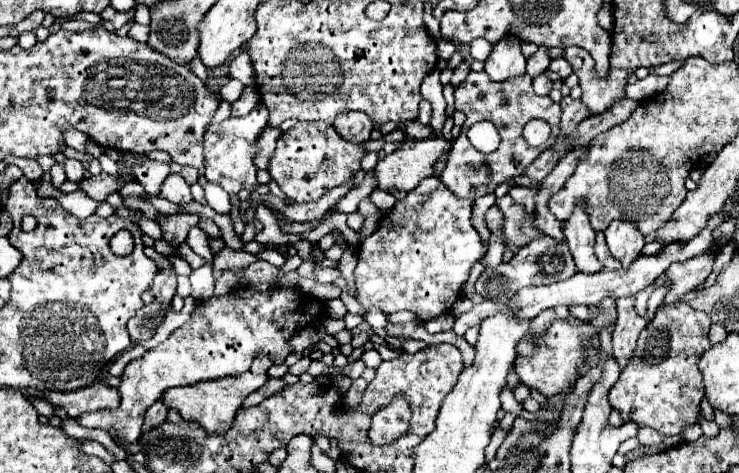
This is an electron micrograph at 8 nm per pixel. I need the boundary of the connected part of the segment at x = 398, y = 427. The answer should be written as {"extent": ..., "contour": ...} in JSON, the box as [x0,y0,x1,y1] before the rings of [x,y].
{"extent":[367,394,411,446],"contour":[[[397,394],[387,406],[377,410],[371,418],[371,428],[367,432],[373,446],[387,446],[407,434],[411,420],[411,406],[405,394]]]}

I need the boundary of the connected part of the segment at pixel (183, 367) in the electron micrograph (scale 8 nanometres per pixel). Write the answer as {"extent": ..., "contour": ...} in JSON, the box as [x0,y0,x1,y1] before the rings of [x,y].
{"extent":[79,288,325,444],"contour":[[[237,288],[225,296],[219,298],[209,298],[209,300],[201,300],[197,304],[197,308],[193,310],[191,318],[185,322],[185,326],[181,326],[179,330],[175,330],[163,344],[159,344],[157,348],[151,348],[145,356],[129,362],[121,374],[121,384],[117,386],[119,394],[121,394],[121,404],[117,408],[111,410],[99,410],[99,412],[91,412],[91,414],[83,414],[79,416],[79,424],[85,428],[101,428],[101,430],[115,430],[117,436],[121,438],[123,444],[133,444],[139,440],[141,436],[141,424],[143,424],[143,414],[145,410],[155,404],[163,390],[167,388],[175,388],[175,386],[187,386],[187,384],[197,384],[201,380],[213,380],[213,378],[225,378],[225,376],[237,376],[241,372],[247,370],[247,366],[251,364],[251,360],[255,358],[255,354],[263,352],[267,356],[271,356],[271,360],[275,364],[281,364],[285,360],[285,356],[291,352],[287,340],[301,328],[307,326],[311,322],[317,322],[321,318],[321,314],[325,312],[325,306],[321,300],[313,298],[313,296],[305,296],[303,292],[287,292],[287,290],[273,290],[273,292],[255,292],[251,288]]]}

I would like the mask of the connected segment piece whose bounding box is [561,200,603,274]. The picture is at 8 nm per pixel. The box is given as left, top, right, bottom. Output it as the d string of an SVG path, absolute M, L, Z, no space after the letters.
M577 202L571 216L563 222L561 226L569 250L573 254L573 260L577 264L579 272L585 274L593 274L599 272L603 266L597 260L595 252L593 252L593 244L595 244L595 230L589 224L589 212L587 212L587 202Z

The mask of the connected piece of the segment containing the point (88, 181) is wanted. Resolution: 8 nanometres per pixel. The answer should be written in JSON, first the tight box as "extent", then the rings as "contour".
{"extent":[79,172,133,202],"contour":[[[101,172],[99,176],[91,176],[91,178],[85,178],[79,182],[79,190],[83,190],[89,198],[97,200],[97,202],[103,202],[111,192],[119,190],[121,188],[121,182],[129,182],[133,178],[129,176],[123,176],[123,178],[113,178],[105,172]]]}

